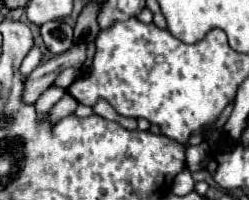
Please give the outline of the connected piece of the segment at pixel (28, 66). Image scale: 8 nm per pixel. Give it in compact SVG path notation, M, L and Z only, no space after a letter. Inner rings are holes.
M33 48L33 50L25 56L25 60L21 62L21 68L19 68L21 78L27 78L39 64L41 64L41 52L39 52L39 48Z

